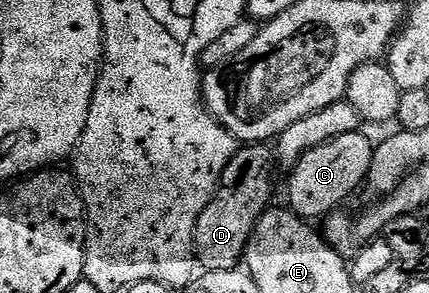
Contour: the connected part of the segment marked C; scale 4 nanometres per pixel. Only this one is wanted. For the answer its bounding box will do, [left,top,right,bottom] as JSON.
[288,131,373,218]

